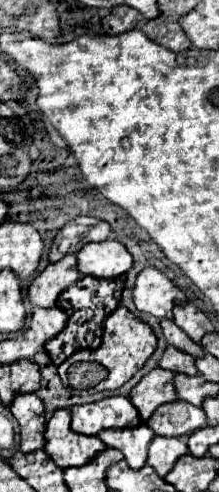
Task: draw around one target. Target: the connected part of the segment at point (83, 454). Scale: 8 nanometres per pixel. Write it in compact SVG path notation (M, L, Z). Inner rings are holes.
M57 409L53 413L45 431L45 439L45 451L61 469L81 467L105 449L105 443L101 443L99 437L81 435L71 429L69 409Z

